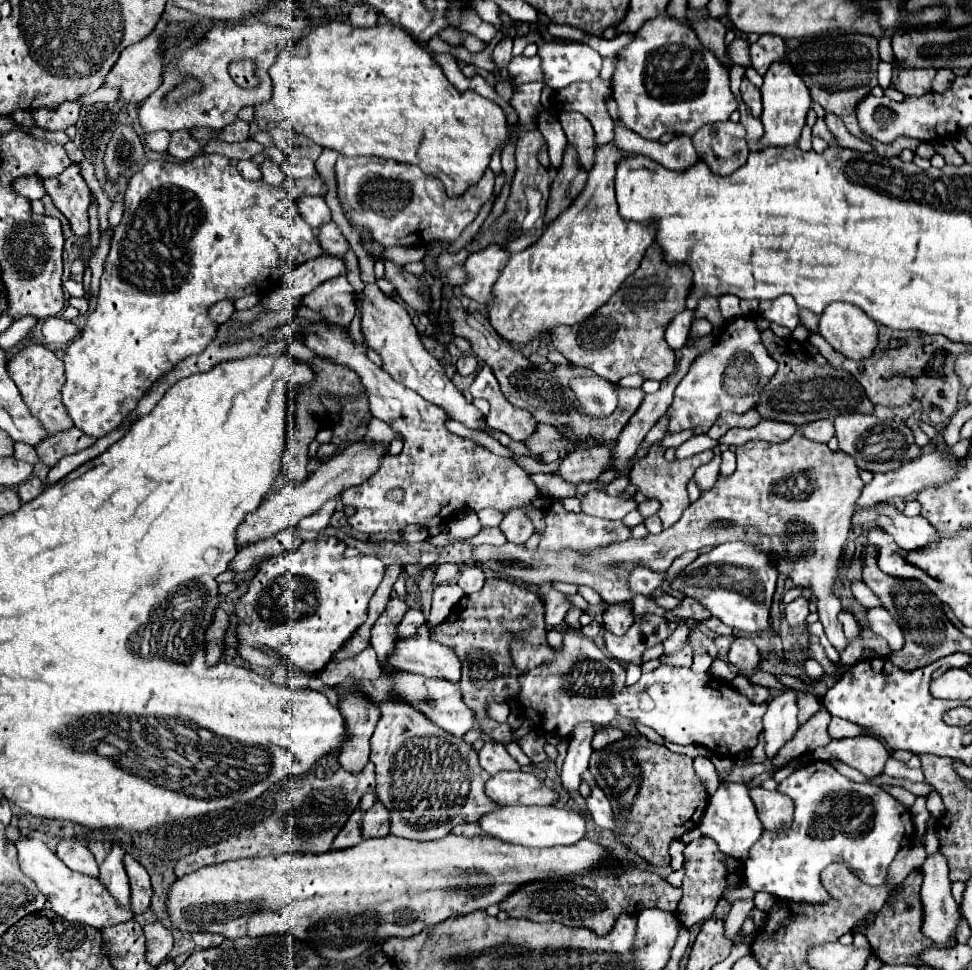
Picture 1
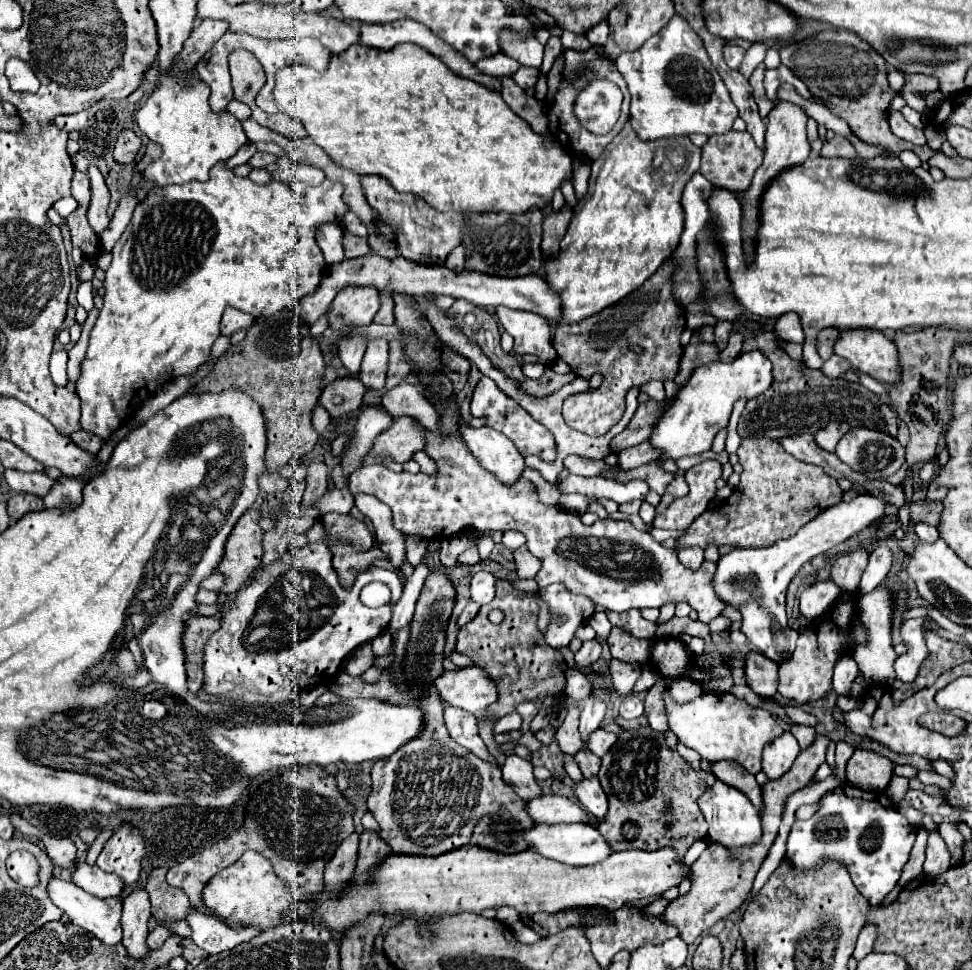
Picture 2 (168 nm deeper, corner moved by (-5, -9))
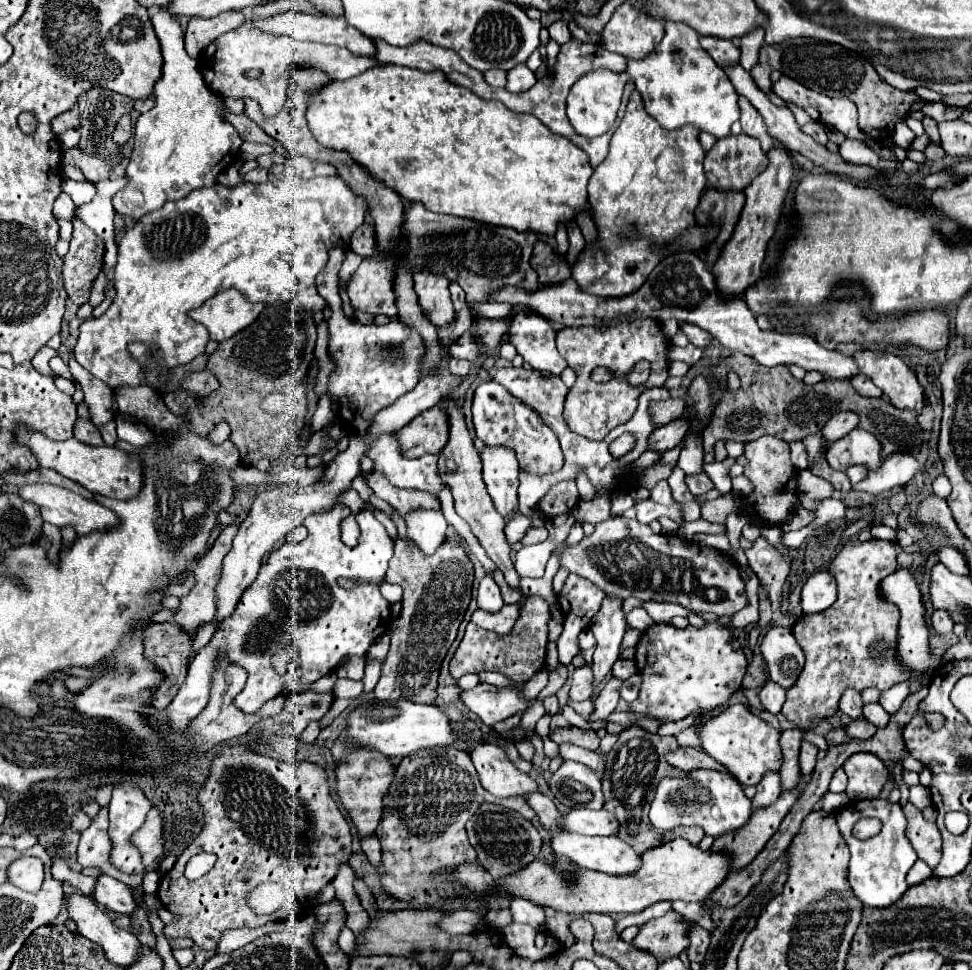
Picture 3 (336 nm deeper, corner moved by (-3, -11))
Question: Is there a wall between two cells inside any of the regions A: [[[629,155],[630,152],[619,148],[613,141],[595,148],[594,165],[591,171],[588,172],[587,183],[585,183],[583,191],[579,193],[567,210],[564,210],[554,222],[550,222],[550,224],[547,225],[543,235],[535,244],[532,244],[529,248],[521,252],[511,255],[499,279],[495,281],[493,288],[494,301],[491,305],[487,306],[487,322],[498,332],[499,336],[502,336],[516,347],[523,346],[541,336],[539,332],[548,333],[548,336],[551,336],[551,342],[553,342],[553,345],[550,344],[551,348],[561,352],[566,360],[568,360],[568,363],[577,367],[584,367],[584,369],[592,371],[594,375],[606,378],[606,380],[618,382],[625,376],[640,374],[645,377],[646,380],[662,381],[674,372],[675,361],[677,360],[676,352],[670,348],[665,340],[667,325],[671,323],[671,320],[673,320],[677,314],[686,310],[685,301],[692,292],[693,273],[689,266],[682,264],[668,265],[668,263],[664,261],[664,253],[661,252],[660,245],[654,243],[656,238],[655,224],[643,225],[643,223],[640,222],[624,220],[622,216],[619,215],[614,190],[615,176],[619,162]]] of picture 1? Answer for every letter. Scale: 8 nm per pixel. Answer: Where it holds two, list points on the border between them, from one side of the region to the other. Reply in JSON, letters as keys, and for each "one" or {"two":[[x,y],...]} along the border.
{"A":{"two":[[654,244],[641,257],[636,270],[596,310],[577,323],[556,325],[547,332]]}}

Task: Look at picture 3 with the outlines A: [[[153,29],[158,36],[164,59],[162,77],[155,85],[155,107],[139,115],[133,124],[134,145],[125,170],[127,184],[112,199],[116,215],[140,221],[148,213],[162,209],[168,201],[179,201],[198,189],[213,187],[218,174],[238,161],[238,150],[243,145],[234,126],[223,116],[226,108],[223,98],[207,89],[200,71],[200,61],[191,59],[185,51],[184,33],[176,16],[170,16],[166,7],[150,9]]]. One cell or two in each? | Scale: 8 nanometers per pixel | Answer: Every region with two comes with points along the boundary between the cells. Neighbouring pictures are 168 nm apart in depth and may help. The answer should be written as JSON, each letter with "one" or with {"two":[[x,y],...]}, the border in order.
{"A":"one"}

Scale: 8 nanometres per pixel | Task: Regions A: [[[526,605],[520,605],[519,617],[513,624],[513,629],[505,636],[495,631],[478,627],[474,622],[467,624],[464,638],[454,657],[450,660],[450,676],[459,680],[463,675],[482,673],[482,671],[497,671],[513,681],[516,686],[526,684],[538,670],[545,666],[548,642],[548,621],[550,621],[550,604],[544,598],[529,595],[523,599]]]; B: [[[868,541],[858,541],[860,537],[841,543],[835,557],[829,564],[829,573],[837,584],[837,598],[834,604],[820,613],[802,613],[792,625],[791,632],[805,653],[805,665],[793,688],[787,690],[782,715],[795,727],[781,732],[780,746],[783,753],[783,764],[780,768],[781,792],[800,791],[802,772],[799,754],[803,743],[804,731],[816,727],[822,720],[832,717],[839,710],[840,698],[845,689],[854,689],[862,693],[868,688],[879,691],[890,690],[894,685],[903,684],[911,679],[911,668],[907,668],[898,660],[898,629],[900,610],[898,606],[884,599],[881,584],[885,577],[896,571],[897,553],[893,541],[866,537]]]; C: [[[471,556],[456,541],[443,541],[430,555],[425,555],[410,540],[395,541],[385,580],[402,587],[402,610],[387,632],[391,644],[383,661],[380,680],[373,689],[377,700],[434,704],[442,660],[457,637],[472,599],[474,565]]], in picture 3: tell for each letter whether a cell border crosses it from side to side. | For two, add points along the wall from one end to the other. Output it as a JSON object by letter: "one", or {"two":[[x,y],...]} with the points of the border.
{"A":"one","B":"one","C":"one"}

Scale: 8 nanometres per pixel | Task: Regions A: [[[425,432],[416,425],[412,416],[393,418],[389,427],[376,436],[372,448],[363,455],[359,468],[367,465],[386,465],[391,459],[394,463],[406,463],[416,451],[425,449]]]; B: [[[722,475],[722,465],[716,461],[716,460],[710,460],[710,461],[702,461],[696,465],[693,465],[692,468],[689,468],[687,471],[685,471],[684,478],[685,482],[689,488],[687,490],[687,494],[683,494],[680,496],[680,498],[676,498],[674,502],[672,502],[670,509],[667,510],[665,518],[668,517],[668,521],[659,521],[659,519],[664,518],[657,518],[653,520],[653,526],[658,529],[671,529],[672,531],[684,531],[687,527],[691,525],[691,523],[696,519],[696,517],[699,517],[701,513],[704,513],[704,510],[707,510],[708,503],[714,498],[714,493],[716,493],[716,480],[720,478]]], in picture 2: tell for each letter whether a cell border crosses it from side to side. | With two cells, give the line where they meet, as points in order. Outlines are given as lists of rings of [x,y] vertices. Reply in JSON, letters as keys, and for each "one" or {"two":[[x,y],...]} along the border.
{"A":"one","B":"one"}

